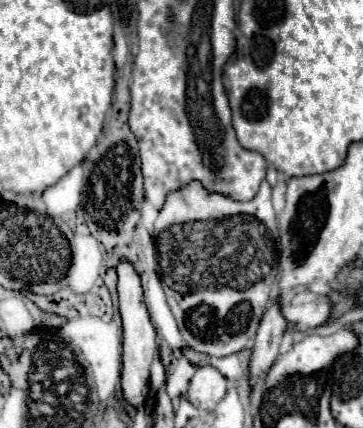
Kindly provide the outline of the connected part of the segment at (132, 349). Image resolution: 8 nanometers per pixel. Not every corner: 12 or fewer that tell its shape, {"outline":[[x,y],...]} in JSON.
{"outline":[[119,263],[123,399],[147,401],[155,327],[141,279]]}

